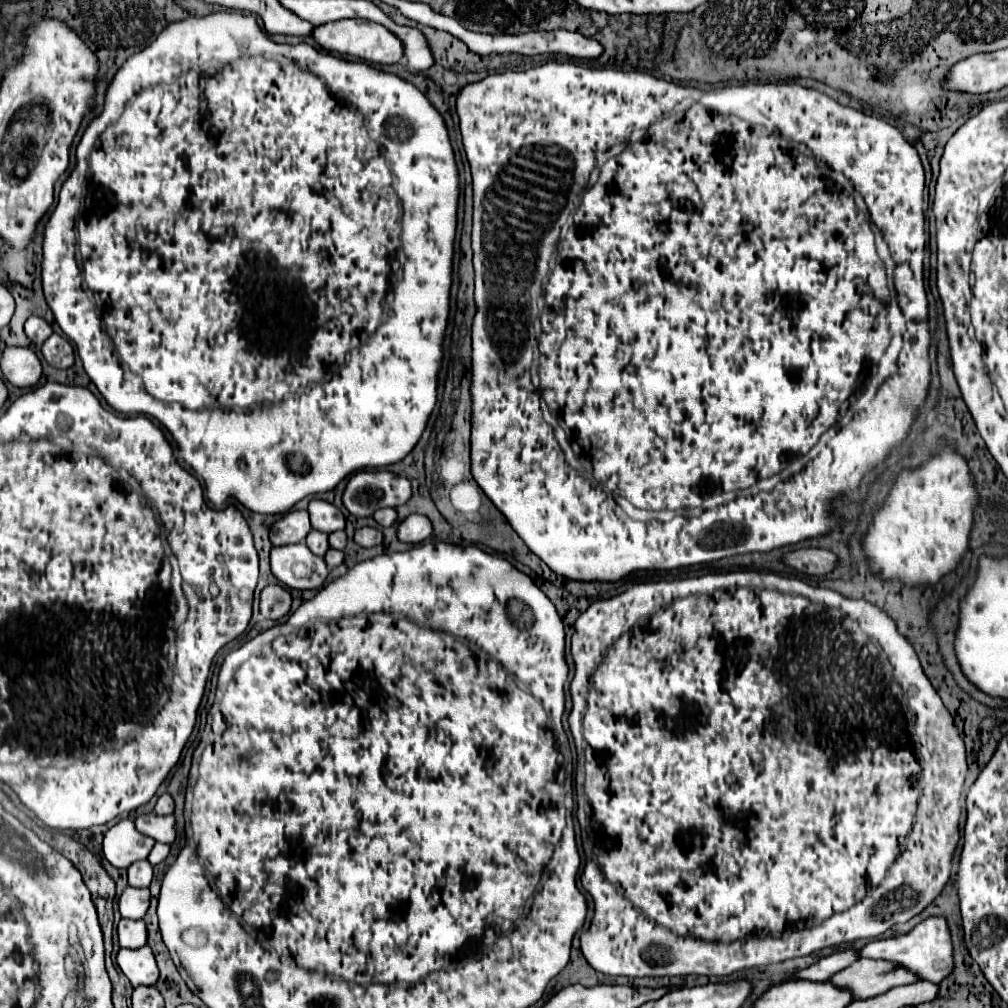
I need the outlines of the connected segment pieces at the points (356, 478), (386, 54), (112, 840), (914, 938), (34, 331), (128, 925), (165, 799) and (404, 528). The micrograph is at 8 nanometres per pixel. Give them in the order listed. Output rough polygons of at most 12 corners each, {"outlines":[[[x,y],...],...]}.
{"outlines":[[[388,470],[350,476],[342,502],[352,516],[402,506],[410,482]],[[368,20],[328,22],[312,30],[326,52],[396,64],[400,40]],[[120,820],[104,836],[116,868],[146,860],[154,840]],[[946,920],[866,944],[858,956],[890,960],[920,980],[952,972]],[[30,316],[24,332],[36,346],[42,346],[52,328],[46,320]],[[120,920],[118,940],[122,948],[146,944],[144,920]],[[162,794],[154,812],[160,816],[174,812],[170,794]],[[410,514],[398,524],[398,540],[418,544],[432,534],[422,514]]]}

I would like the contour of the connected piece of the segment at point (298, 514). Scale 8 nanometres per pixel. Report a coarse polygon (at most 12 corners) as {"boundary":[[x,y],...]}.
{"boundary":[[292,510],[272,524],[274,546],[298,544],[310,528],[306,510]]}

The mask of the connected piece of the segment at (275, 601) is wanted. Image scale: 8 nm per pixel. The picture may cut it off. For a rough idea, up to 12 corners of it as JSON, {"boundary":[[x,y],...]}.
{"boundary":[[266,586],[260,614],[278,620],[288,614],[292,596],[284,586]]}

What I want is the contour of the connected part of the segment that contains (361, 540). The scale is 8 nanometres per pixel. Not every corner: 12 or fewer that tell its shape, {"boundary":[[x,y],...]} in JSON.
{"boundary":[[360,528],[354,542],[362,548],[382,544],[378,528]]}

